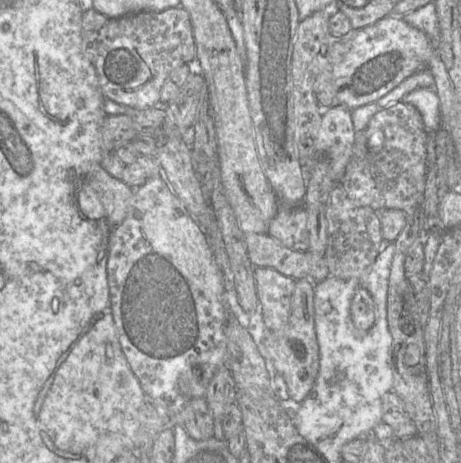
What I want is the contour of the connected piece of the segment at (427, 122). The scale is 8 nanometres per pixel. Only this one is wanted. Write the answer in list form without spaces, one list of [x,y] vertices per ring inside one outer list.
[[[415,89],[405,95],[401,101],[405,104],[413,105],[419,111],[427,133],[435,132],[439,128],[440,102],[434,89]]]

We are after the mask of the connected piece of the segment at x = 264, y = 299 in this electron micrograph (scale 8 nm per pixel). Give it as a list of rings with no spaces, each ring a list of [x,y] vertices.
[[[267,267],[255,268],[255,280],[266,328],[277,330],[284,327],[289,319],[296,280]]]

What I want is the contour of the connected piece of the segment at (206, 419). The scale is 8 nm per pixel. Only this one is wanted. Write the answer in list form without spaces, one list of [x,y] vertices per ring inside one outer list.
[[[206,397],[191,399],[181,412],[181,424],[195,440],[214,437],[214,417]]]

